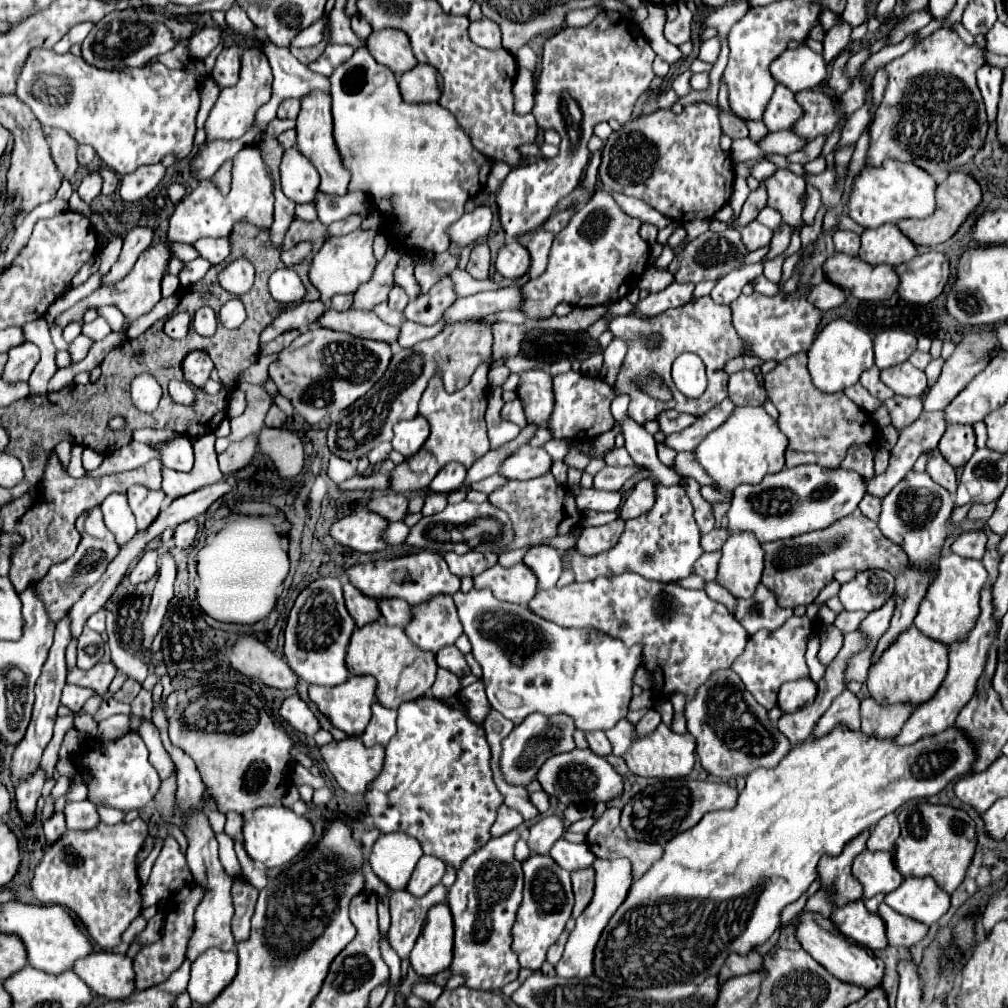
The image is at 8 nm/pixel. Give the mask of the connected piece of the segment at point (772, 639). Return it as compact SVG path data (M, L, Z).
M794 615L776 631L760 631L748 639L744 653L732 663L732 669L742 677L746 689L762 707L766 709L776 707L776 693L782 683L808 677L804 653L806 653L808 633L812 633L812 625L814 621L810 621L808 617Z

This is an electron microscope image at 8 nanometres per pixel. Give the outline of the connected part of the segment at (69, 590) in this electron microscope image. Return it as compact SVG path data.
M98 505L92 507L88 513L84 513L76 521L76 529L82 535L78 551L68 561L54 565L48 571L48 575L44 579L40 579L36 585L36 593L40 593L40 599L48 605L48 613L50 613L52 621L60 621L60 617L64 617L68 613L68 609L80 599L80 593L84 593L84 589L88 589L88 585L94 585L100 579L100 575L104 573L108 563L118 553L118 543L114 539L114 533L104 525L102 511Z

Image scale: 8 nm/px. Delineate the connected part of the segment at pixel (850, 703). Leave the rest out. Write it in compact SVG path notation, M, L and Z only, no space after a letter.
M846 689L840 697L836 697L836 701L830 705L830 709L820 717L820 721L814 727L812 737L824 737L840 725L844 725L850 731L858 731L860 729L858 713L860 713L860 701L856 699L854 693L850 693Z

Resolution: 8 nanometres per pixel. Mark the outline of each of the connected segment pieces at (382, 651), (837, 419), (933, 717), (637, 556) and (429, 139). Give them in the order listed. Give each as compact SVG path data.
M376 621L376 623L368 623L360 629L356 629L356 633L352 635L352 645L348 645L348 671L350 675L372 675L378 681L378 689L376 689L376 699L382 707L386 709L398 709L400 703L404 701L412 701L416 697L426 695L426 691L432 687L434 679L436 679L436 657L430 651L422 651L418 649L404 633L404 629L400 627L390 627L384 621Z
M806 353L792 355L778 363L776 369L764 375L764 387L780 413L778 425L790 441L786 449L786 467L804 463L840 467L848 445L874 443L874 439L878 439L878 429L872 425L870 415L850 401L842 391L824 393L814 387L806 369Z
M984 585L982 589L982 599L980 599L980 621L976 623L976 629L972 633L968 633L968 641L964 641L964 645L950 645L948 647L948 659L950 659L950 669L948 669L948 677L944 679L944 685L938 689L936 697L932 701L926 701L924 705L920 705L920 709L916 709L908 721L904 723L900 735L896 737L896 743L900 747L904 745L912 745L924 737L932 737L938 735L946 729L950 729L960 713L960 709L972 699L974 691L976 691L976 683L984 671L986 665L986 657L990 647L996 641L996 633L998 633L998 621L994 619L994 607L992 607L992 585Z
M656 485L656 503L650 513L644 513L636 519L630 519L620 541L598 555L586 557L580 555L576 549L568 549L562 553L564 569L570 569L574 573L574 579L580 581L592 581L594 577L610 577L616 573L632 571L642 575L644 579L654 579L662 583L674 583L682 577L692 575L692 565L702 555L700 547L700 531L694 521L694 507L684 491L682 485L676 487L664 487Z
M366 45L358 47L354 55L330 75L330 95L334 143L344 167L352 175L348 193L362 191L370 199L374 197L374 201L390 199L390 223L396 223L396 243L406 253L446 251L450 245L448 227L464 215L464 203L486 187L494 163L474 149L472 141L468 141L468 133L458 125L456 117L448 113L448 109L438 103L406 103L400 95L396 75L386 65L380 65Z

